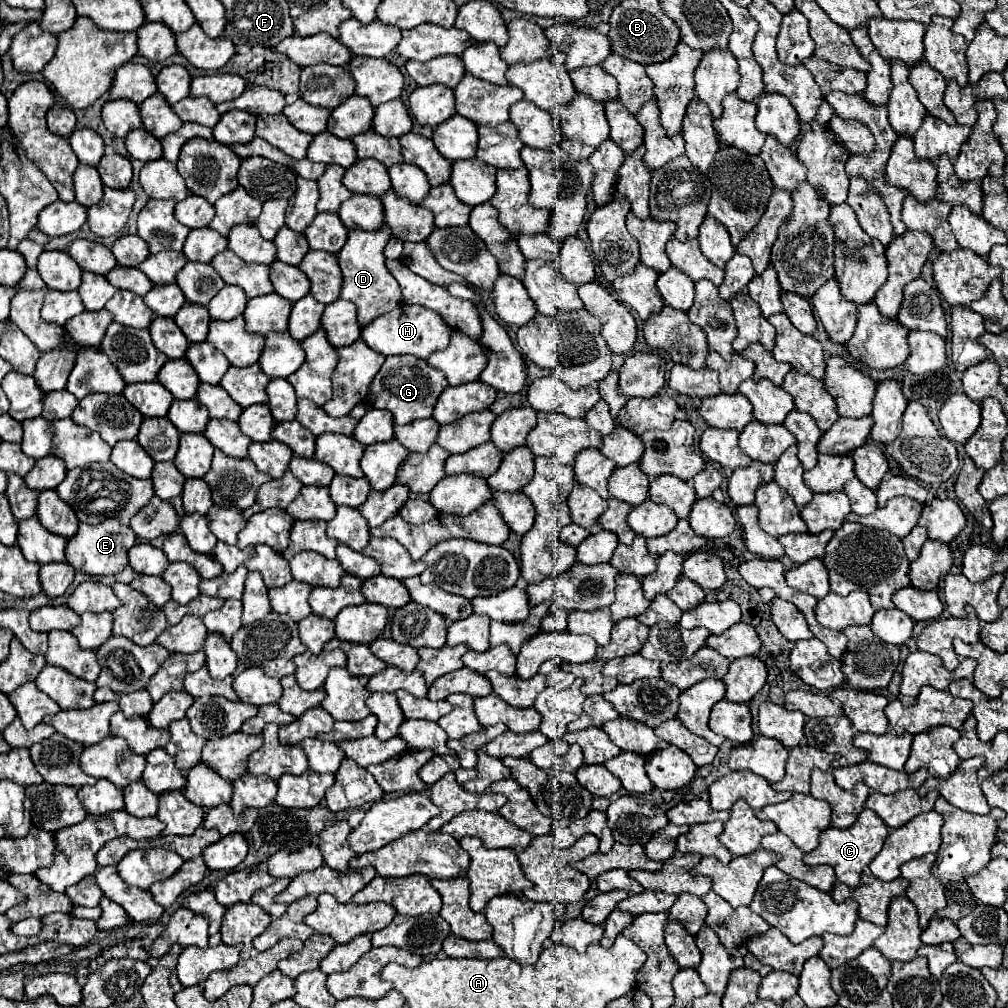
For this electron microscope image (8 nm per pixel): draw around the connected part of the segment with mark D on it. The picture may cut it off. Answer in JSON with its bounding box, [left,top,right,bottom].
[337,223,401,327]

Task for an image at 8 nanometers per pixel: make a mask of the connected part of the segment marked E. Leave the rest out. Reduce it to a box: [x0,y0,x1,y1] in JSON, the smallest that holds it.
[65,519,137,575]

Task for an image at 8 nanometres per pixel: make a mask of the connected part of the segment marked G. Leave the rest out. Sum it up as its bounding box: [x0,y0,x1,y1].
[367,355,447,425]

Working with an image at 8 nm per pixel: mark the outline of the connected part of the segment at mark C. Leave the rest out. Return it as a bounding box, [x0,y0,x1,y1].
[803,809,887,887]

